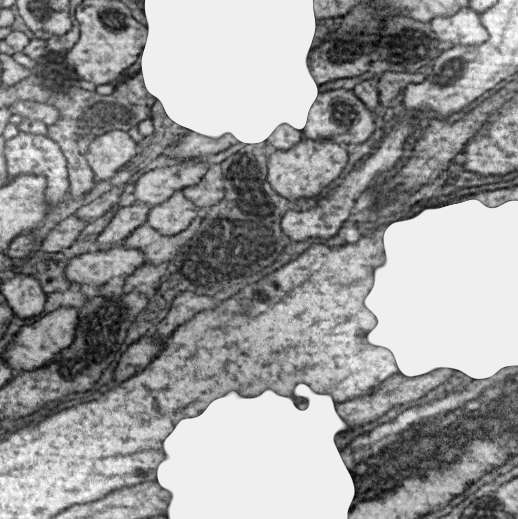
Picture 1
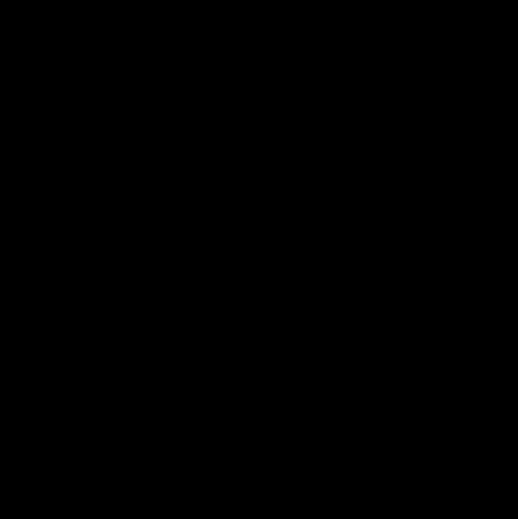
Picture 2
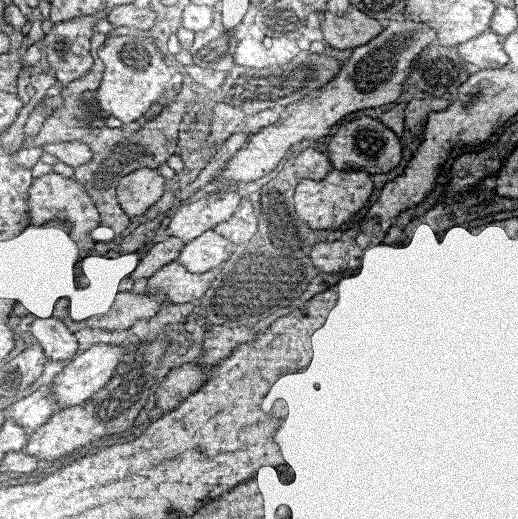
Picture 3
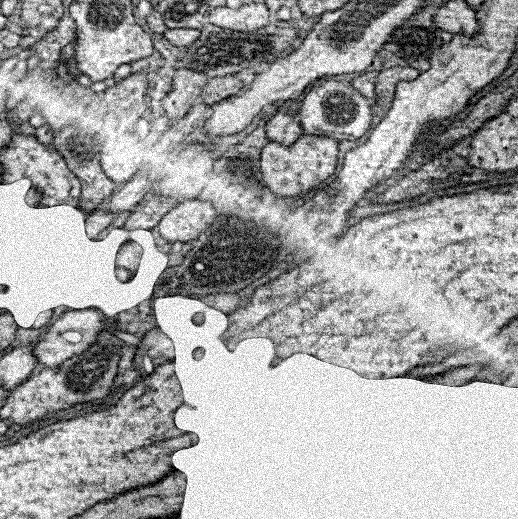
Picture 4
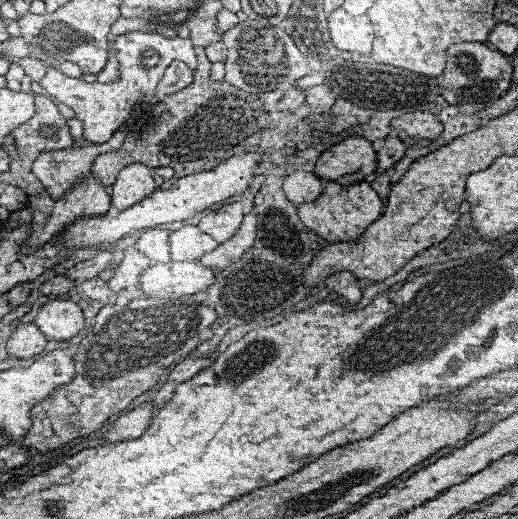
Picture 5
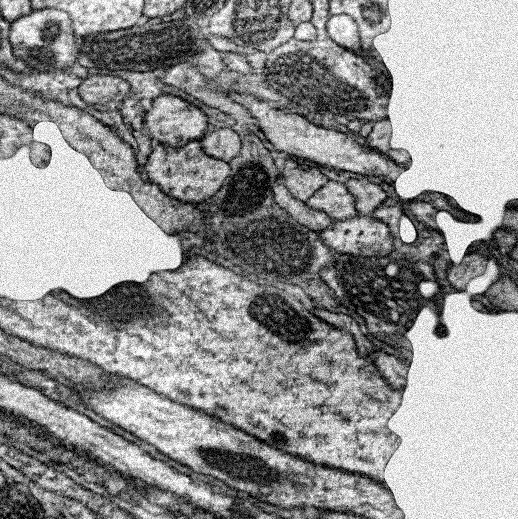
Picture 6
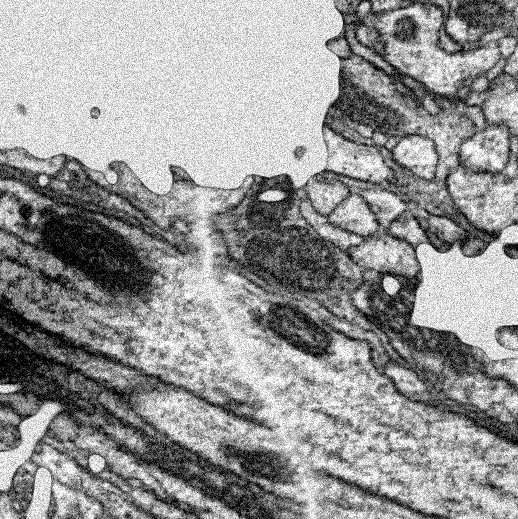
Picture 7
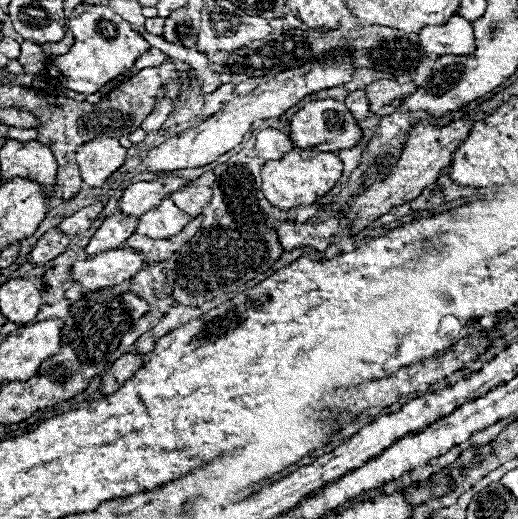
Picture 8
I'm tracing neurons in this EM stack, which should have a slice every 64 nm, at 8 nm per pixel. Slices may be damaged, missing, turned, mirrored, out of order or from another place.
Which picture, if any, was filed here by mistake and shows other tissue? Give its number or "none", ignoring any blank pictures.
none

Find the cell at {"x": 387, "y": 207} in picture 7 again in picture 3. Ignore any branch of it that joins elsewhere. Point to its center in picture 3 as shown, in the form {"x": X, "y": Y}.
{"x": 190, "y": 221}

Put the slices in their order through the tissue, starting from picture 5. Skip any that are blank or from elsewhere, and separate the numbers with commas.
5, 6, 7, 8, 1, 3, 4

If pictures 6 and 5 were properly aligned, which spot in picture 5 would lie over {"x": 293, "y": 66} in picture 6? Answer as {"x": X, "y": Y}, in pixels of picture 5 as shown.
{"x": 229, "y": 110}

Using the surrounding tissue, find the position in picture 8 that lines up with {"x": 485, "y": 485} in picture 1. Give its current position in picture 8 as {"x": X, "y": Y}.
{"x": 492, "y": 477}

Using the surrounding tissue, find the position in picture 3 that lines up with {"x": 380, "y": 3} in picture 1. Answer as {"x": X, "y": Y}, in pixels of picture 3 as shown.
{"x": 402, "y": 31}

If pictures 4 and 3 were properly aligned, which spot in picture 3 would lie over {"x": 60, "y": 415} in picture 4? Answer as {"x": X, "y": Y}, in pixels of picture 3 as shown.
{"x": 89, "y": 450}

